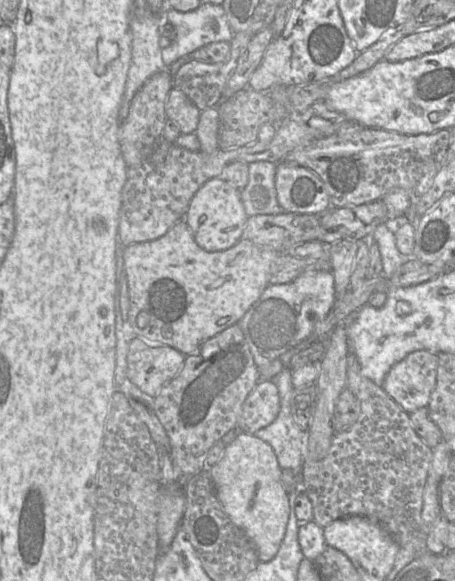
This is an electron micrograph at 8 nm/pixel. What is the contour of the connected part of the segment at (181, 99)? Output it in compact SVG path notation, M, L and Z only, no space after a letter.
M171 89L166 100L166 116L178 124L181 134L195 133L200 114L198 107L182 91Z

